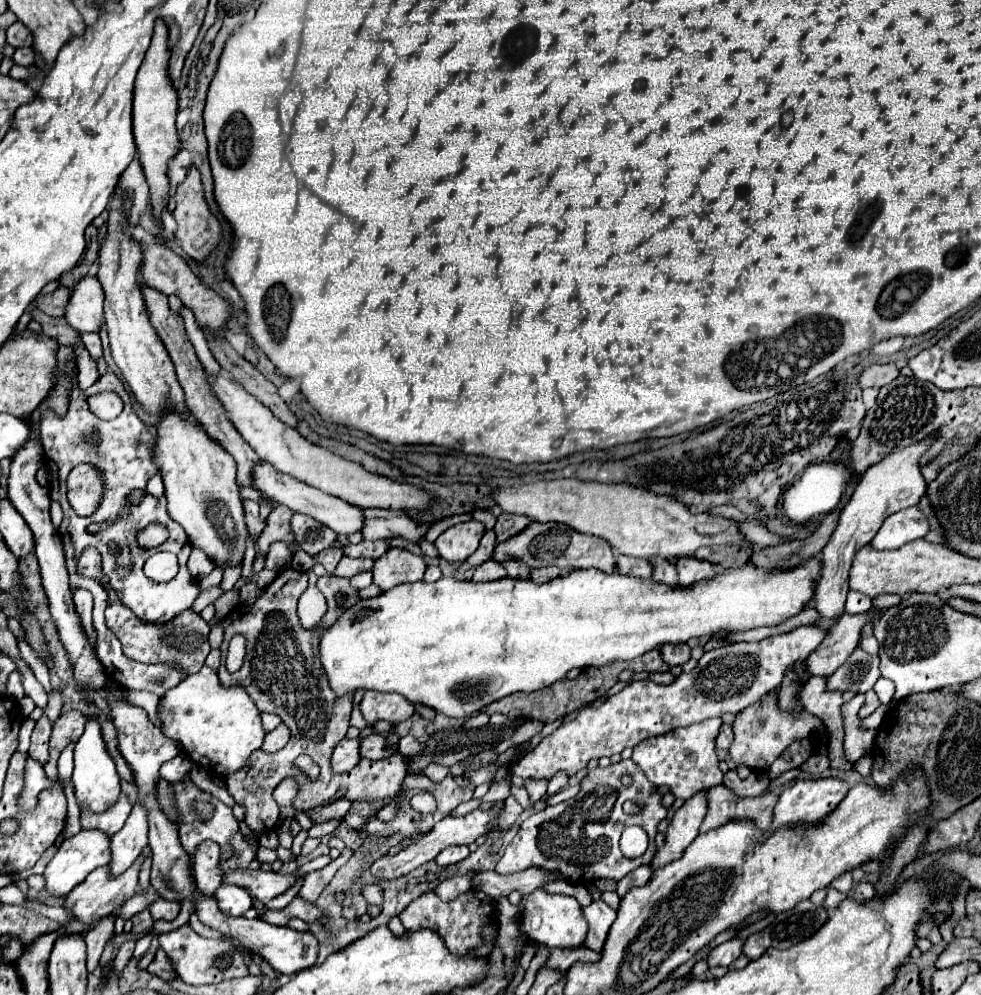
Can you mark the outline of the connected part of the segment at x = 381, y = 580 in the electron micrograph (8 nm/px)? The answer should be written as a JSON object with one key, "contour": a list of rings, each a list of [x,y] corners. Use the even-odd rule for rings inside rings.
{"contour":[[[400,547],[388,549],[382,557],[374,561],[372,567],[374,585],[378,585],[380,591],[388,591],[408,581],[422,581],[424,571],[426,571],[424,559]]]}

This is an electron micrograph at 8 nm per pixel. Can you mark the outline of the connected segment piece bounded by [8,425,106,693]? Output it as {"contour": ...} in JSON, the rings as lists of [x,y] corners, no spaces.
{"contour":[[[30,425],[30,437],[28,441],[16,449],[16,453],[12,455],[12,465],[10,465],[10,477],[8,477],[8,499],[12,501],[12,505],[18,509],[18,513],[26,519],[26,523],[30,525],[34,539],[36,539],[36,557],[40,563],[40,573],[42,573],[42,585],[46,589],[46,595],[50,599],[50,613],[56,621],[58,627],[58,635],[70,655],[70,661],[74,663],[74,677],[80,683],[82,691],[98,691],[104,681],[104,669],[98,661],[98,657],[92,653],[88,639],[84,637],[84,629],[80,627],[80,619],[78,613],[74,609],[72,603],[72,591],[68,585],[68,571],[64,565],[64,551],[60,545],[60,533],[58,529],[52,525],[50,521],[50,491],[46,487],[40,487],[36,481],[36,471],[44,465],[44,455],[42,455],[42,443],[40,437],[34,433],[34,427]]]}

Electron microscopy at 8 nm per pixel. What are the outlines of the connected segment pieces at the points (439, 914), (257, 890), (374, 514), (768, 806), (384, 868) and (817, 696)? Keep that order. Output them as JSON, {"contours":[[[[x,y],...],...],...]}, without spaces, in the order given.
{"contours":[[[[430,891],[430,893],[424,893],[422,897],[418,897],[416,901],[412,901],[400,913],[400,921],[406,927],[406,931],[420,931],[420,929],[436,931],[444,939],[444,943],[452,955],[462,955],[482,943],[480,927],[494,921],[494,901],[488,899],[486,893],[466,891],[456,901],[444,903],[444,901],[436,899],[434,891]]],[[[230,871],[222,875],[224,883],[236,883],[240,887],[248,887],[252,897],[256,897],[262,903],[268,903],[270,899],[286,893],[290,887],[294,887],[296,881],[302,881],[304,875],[294,875],[294,873],[274,873],[274,871]]],[[[366,509],[364,513],[368,513],[368,525],[364,525],[364,533],[362,533],[366,541],[402,537],[418,545],[430,529],[430,525],[418,523],[410,519],[406,513],[396,513],[386,509]]],[[[716,785],[706,791],[708,813],[700,825],[700,833],[708,833],[732,819],[750,819],[760,831],[768,829],[772,809],[776,805],[774,793],[760,797],[738,797],[724,785]]],[[[496,803],[496,807],[490,809],[490,811],[476,809],[476,811],[468,813],[468,815],[464,815],[464,817],[444,817],[432,831],[428,831],[422,839],[418,839],[418,841],[412,843],[410,847],[402,849],[402,851],[396,853],[396,855],[386,855],[386,857],[374,861],[374,865],[370,867],[370,873],[372,873],[376,879],[388,879],[388,881],[392,881],[392,879],[398,879],[398,877],[408,875],[410,871],[422,867],[422,865],[428,863],[428,861],[436,859],[436,855],[438,855],[442,849],[450,847],[450,845],[470,845],[470,843],[474,843],[476,837],[490,833],[490,831],[488,831],[488,821],[492,821],[492,819],[498,815],[498,811],[502,809],[502,805],[504,805],[504,803]]],[[[810,677],[800,691],[800,701],[804,709],[816,715],[828,729],[828,759],[830,767],[848,771],[854,765],[844,755],[844,723],[842,723],[842,693],[826,691],[824,677]]]]}

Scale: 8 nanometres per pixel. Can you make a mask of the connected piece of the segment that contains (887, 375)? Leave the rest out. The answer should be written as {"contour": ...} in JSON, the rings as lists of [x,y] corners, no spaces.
{"contour":[[[886,363],[886,365],[870,365],[868,369],[864,369],[862,377],[860,377],[860,387],[884,387],[890,381],[894,381],[900,375],[900,369],[894,363]]]}

